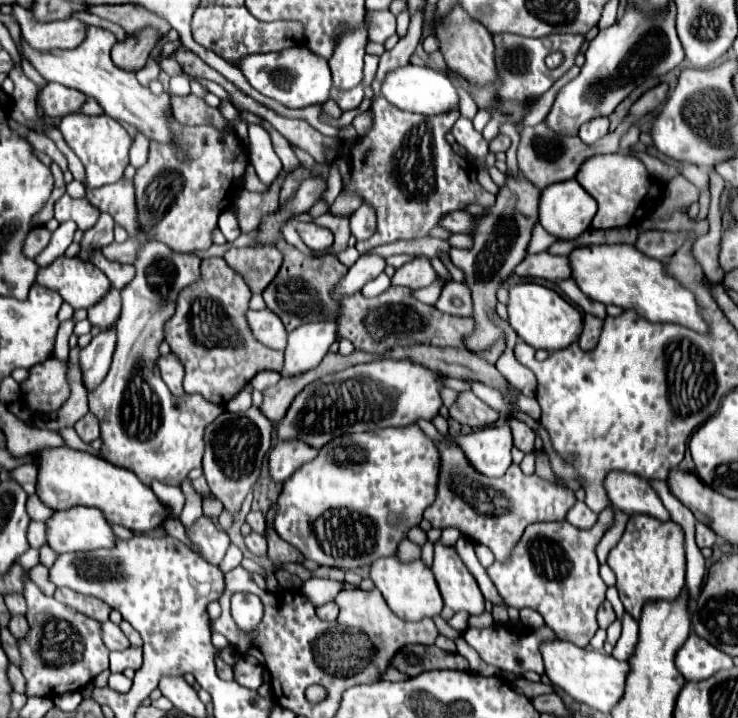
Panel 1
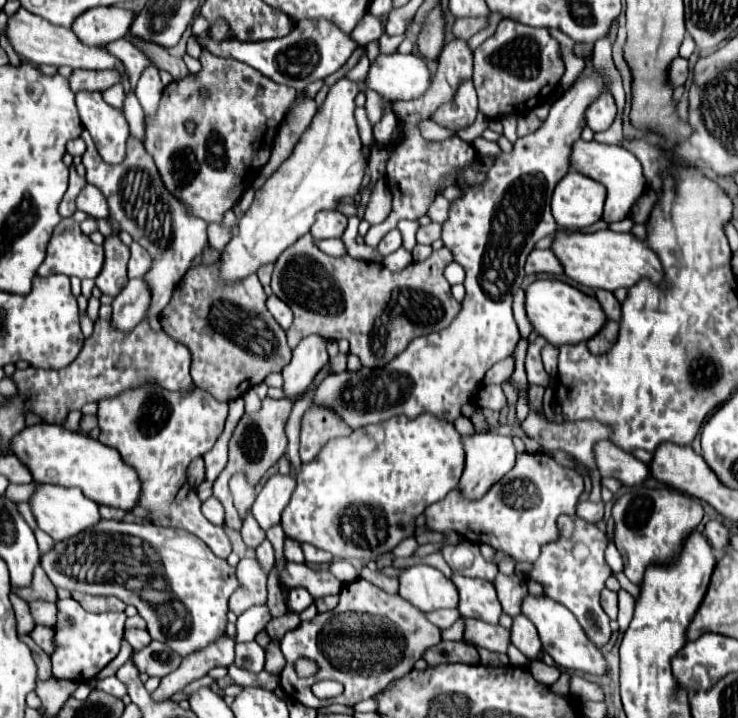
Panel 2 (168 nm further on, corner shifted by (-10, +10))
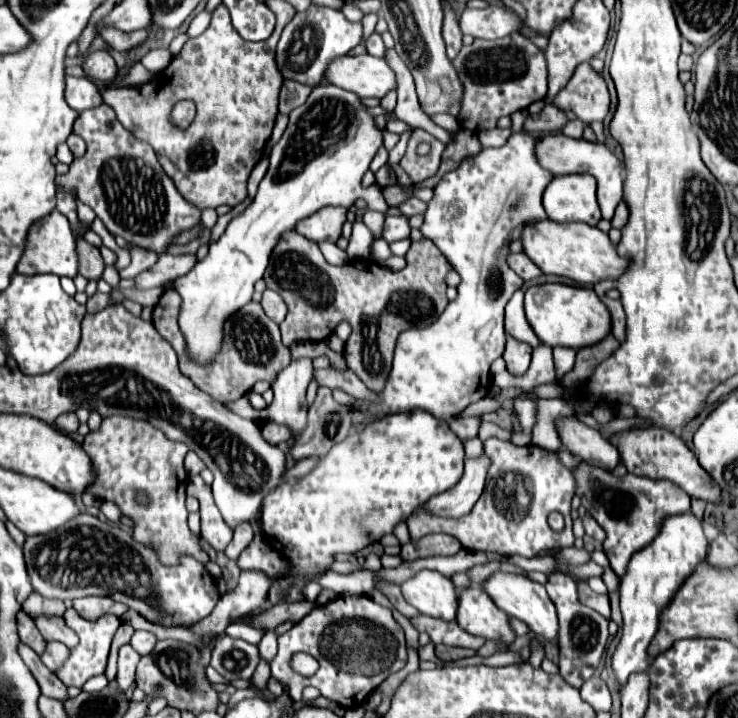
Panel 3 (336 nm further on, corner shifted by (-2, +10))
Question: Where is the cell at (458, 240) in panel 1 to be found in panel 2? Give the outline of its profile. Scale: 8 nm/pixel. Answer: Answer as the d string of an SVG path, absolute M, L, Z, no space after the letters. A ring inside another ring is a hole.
M431 222L429 226L419 226L417 244L433 244L435 240L441 238L441 232L443 232L443 226L435 222Z

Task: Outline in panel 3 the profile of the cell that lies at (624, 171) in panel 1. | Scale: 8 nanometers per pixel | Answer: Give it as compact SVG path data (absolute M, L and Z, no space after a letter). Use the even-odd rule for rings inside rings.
M553 132L553 134L545 134L539 140L535 140L535 156L537 156L537 162L555 176L561 176L561 174L591 174L591 176L595 176L597 178L597 200L601 206L601 214L605 220L613 218L617 204L623 200L623 164L617 160L617 156L605 144L587 142L583 138L575 140L575 138L565 136L563 132Z

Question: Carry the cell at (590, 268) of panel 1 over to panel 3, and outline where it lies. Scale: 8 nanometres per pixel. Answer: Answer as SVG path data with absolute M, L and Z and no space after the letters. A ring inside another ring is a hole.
M541 220L527 224L521 232L521 244L523 244L523 254L527 254L541 268L543 274L567 276L577 284L615 280L627 268L627 260L617 254L615 244L611 244L609 236L595 226L581 222L555 224L553 220Z

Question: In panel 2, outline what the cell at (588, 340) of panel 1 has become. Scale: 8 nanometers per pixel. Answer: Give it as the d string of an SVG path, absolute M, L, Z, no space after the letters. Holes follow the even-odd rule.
M607 320L607 324L605 324L591 340L587 340L587 348L589 348L593 354L603 354L603 352L607 352L607 350L615 344L617 332L619 332L619 324L613 322L613 320Z

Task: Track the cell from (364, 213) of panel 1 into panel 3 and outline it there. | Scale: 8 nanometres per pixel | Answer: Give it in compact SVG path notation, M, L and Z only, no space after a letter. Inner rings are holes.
M367 210L367 212L363 214L363 222L365 222L367 228L371 230L373 240L379 240L379 238L381 238L381 234L383 234L383 220L385 220L385 216L383 216L381 212Z

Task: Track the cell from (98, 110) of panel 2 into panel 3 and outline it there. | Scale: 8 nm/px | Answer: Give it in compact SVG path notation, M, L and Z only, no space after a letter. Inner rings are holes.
M65 76L65 100L77 112L95 108L103 102L97 86L91 80L73 78L73 76Z

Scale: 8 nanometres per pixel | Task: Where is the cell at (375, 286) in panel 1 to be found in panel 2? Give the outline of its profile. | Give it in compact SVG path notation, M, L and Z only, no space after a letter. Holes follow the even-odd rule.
M399 248L397 252L389 254L389 256L383 260L383 266L387 266L391 272L399 272L399 270L403 270L405 266L409 266L411 262L413 262L411 254L409 254L405 248Z

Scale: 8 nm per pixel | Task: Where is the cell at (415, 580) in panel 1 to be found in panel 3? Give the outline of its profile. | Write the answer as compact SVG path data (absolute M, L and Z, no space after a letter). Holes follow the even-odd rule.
M419 570L407 582L401 584L405 600L421 614L439 618L445 622L455 620L457 592L451 578L435 570Z

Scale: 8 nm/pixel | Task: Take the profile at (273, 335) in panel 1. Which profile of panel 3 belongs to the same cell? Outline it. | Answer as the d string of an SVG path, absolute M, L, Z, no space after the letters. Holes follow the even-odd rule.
M265 290L265 292L263 292L261 306L263 306L265 314L267 314L269 318L273 318L277 324L283 322L285 314L287 314L287 306L285 306L283 298L281 298L277 292L273 292L273 290Z

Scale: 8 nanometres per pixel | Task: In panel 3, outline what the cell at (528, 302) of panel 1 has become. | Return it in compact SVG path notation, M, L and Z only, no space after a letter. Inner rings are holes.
M567 284L531 286L525 292L525 312L539 340L551 348L567 346L567 348L579 350L611 334L611 314L607 306L599 300L593 288L567 286Z

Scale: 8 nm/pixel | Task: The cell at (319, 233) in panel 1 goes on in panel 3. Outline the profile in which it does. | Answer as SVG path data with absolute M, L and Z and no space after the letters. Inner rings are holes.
M323 208L307 218L301 218L295 230L311 242L325 242L325 240L337 242L345 218L347 208Z

